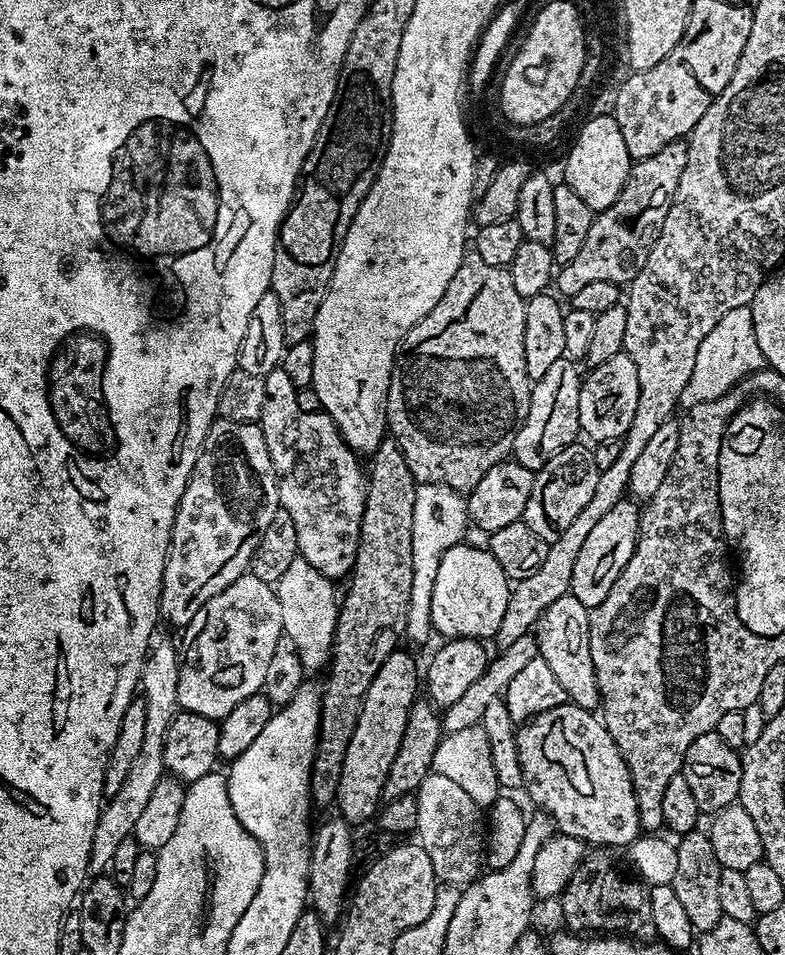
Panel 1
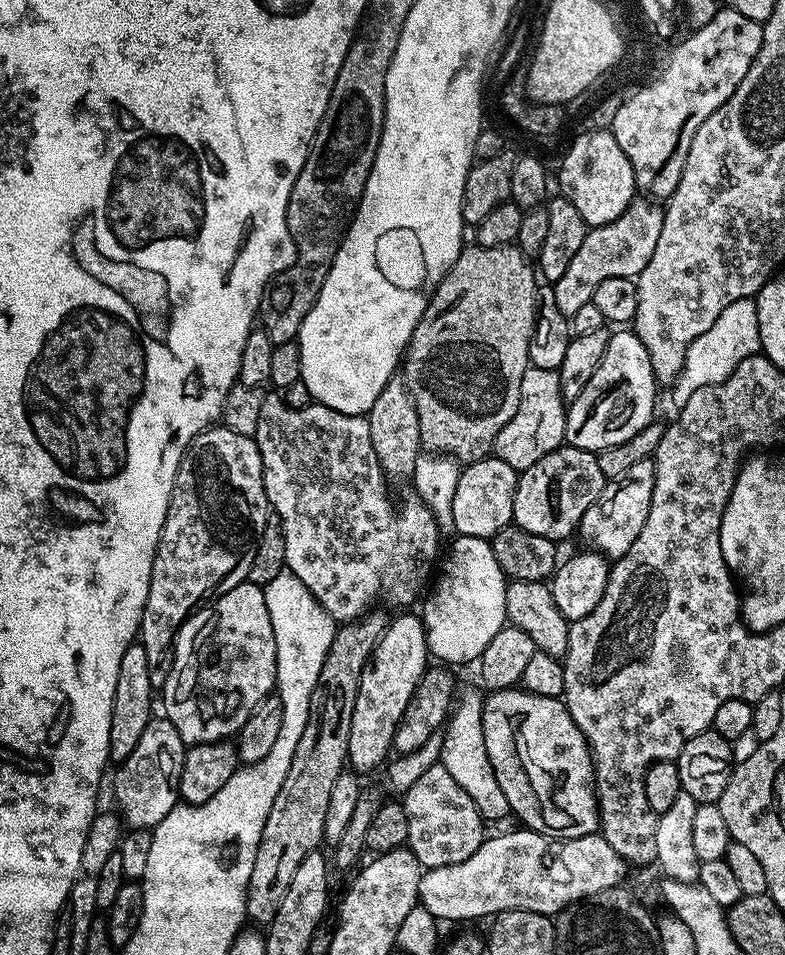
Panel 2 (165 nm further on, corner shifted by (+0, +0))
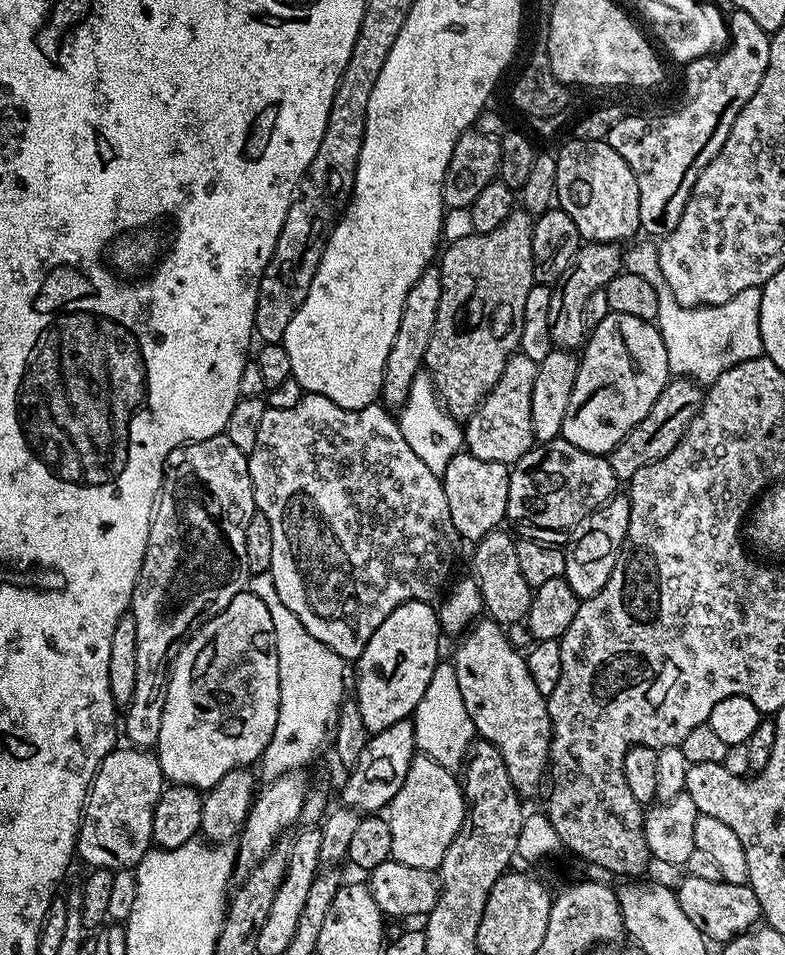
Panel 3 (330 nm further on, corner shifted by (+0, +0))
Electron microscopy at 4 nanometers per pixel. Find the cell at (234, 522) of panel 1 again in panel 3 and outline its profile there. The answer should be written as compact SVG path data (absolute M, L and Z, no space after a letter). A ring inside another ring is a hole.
M221 434L214 438L205 440L194 440L190 444L184 444L181 448L176 448L166 458L164 463L164 477L160 483L160 495L156 498L156 507L152 513L150 522L150 534L148 535L148 545L146 554L142 562L142 570L138 582L134 586L132 595L132 606L130 615L134 618L134 630L138 634L138 682L134 682L134 694L132 700L122 712L122 736L129 745L134 748L145 750L155 749L158 742L158 730L162 730L162 714L166 706L166 694L168 693L168 677L172 671L172 664L178 658L178 654L184 648L184 643L199 630L211 616L218 615L237 594L245 591L250 579L250 573L246 566L246 526L250 518L256 513L256 503L254 502L254 490L250 482L250 470L248 469L248 457L234 442L230 442L227 434Z

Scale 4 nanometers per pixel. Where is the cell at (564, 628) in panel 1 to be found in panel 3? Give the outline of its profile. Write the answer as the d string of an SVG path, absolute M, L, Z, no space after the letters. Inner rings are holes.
M504 530L486 534L481 540L475 541L472 552L471 575L482 594L484 612L501 626L527 621L533 588L522 578L522 569L518 566L518 550L516 540L508 537Z

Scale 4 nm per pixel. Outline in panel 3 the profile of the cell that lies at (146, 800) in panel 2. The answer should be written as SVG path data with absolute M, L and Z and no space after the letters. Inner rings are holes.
M131 746L113 747L107 758L101 760L92 786L88 789L88 799L84 802L84 814L80 818L80 832L76 836L76 852L88 863L89 869L110 868L113 870L132 870L142 862L142 858L153 847L154 806L164 793L166 781L160 759L155 751Z

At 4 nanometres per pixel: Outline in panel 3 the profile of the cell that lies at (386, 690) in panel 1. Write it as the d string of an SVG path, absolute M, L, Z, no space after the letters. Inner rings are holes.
M411 600L398 606L398 610L394 610L394 614L390 614L390 618L386 618L386 622L378 626L378 630L374 630L370 642L366 642L366 650L362 650L360 659L355 661L356 692L354 692L354 699L358 702L358 710L362 710L362 722L366 722L369 733L381 732L394 726L394 722L409 719L415 713L416 707L420 705L421 698L426 694L434 670L442 660L440 656L440 636L442 637L440 617L437 609L432 607L433 605L426 600Z

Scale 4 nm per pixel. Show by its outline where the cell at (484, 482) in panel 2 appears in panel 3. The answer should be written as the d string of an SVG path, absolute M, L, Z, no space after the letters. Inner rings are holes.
M462 450L457 456L450 458L450 466L446 466L442 479L446 490L446 503L450 506L450 522L454 522L454 530L461 541L481 540L505 523L510 490L509 471L509 465L474 458L467 450Z

